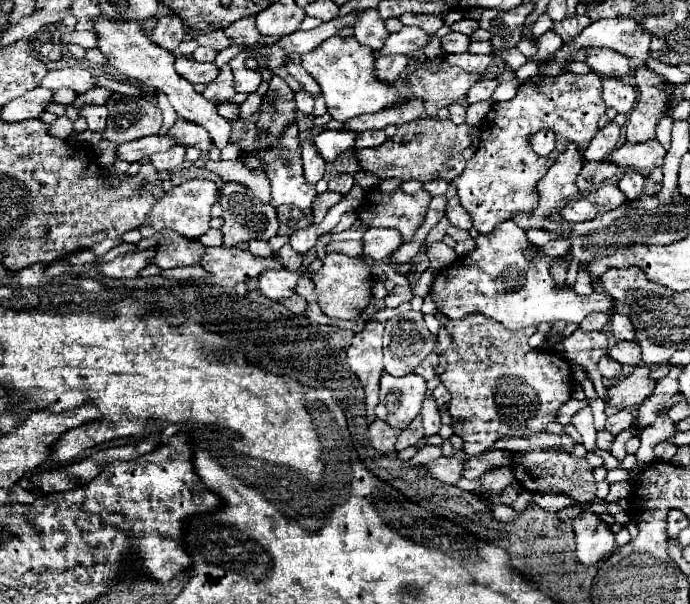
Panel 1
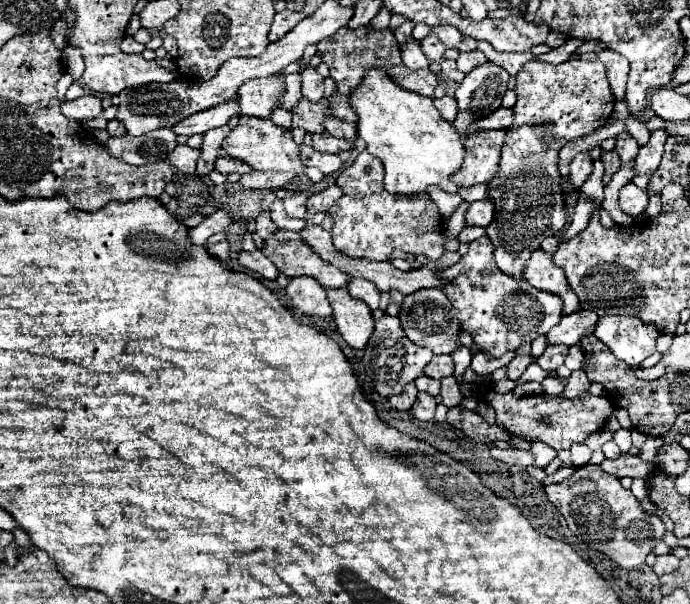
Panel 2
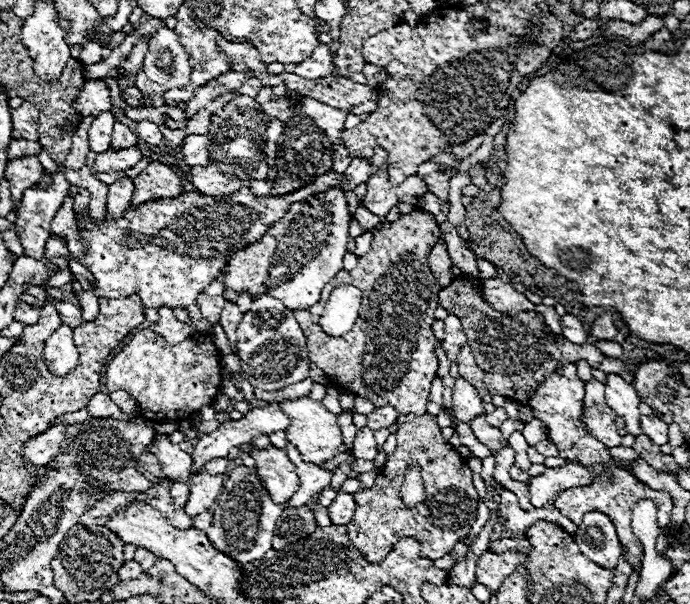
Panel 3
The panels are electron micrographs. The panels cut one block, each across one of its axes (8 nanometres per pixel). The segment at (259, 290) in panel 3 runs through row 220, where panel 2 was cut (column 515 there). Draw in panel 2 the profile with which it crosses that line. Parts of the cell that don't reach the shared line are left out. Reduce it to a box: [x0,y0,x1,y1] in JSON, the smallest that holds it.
[436,236,562,356]

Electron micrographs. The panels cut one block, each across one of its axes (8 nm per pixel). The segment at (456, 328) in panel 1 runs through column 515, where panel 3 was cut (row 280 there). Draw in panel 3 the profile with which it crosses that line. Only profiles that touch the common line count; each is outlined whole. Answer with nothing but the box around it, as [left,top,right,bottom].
[294,208,440,414]

